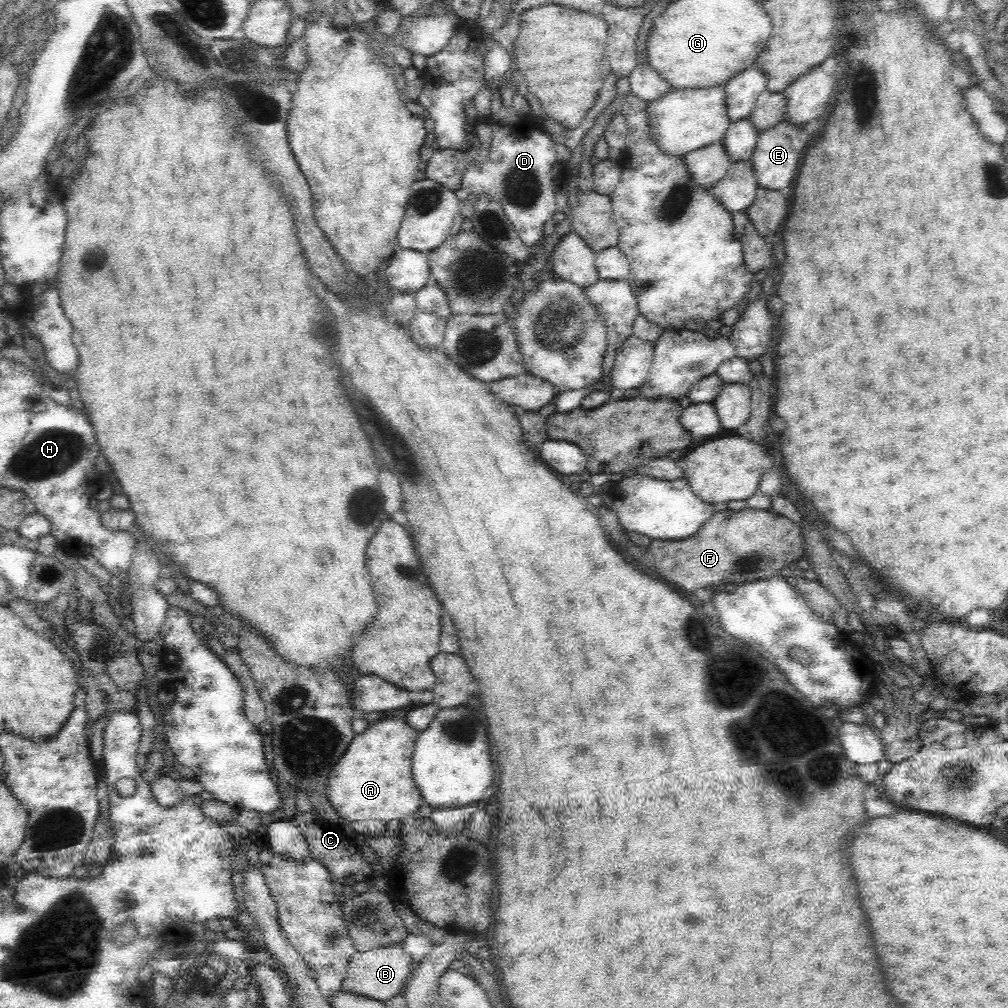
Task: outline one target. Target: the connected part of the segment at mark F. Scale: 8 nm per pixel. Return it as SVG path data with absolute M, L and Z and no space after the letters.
M748 507L712 514L700 530L684 542L652 540L644 558L650 560L650 570L656 568L656 572L671 585L676 584L692 595L698 588L708 588L712 584L744 584L760 578L772 578L804 554L804 541L803 529L789 517L772 509L754 510Z

